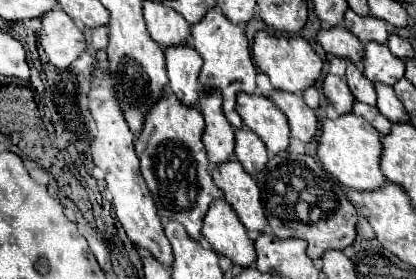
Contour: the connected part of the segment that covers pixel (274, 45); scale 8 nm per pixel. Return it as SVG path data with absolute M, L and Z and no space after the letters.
M259 31L253 43L253 59L259 71L271 79L273 89L287 93L307 91L319 81L323 69L323 61L301 35L269 35L265 31Z

